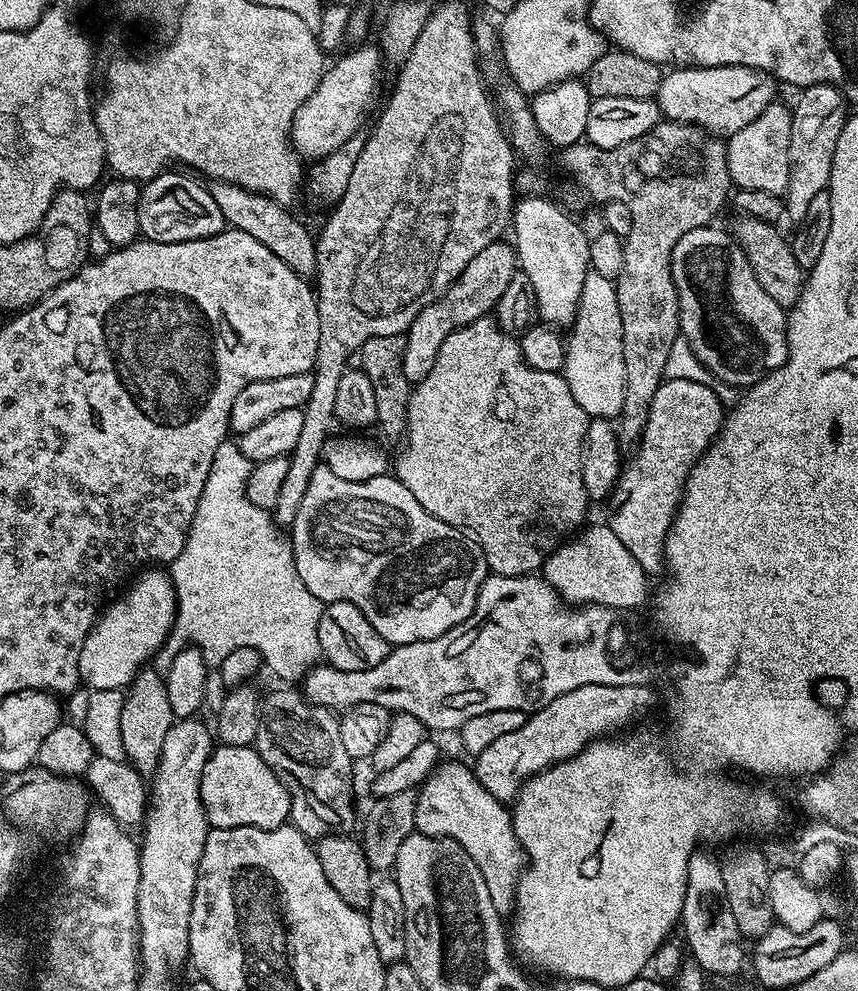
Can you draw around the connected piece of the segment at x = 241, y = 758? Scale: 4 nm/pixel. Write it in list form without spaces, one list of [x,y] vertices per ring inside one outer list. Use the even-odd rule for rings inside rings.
[[[213,747],[202,770],[200,797],[212,828],[283,828],[291,814],[293,797],[285,783],[256,752],[255,747]]]

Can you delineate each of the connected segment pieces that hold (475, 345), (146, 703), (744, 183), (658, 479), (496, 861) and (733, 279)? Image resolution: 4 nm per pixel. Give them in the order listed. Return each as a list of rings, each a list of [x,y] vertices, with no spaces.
[[[489,314],[466,326],[456,328],[446,338],[446,342],[442,342],[442,350],[438,350],[434,370],[430,370],[430,374],[426,374],[426,378],[413,387],[408,407],[408,430],[406,439],[403,441],[405,442],[404,449],[401,450],[397,460],[395,457],[394,475],[397,480],[404,483],[406,490],[410,490],[410,494],[414,494],[414,498],[418,498],[418,502],[422,502],[427,512],[434,514],[434,518],[442,518],[444,524],[462,528],[465,532],[474,534],[486,554],[489,569],[495,575],[536,574],[543,569],[548,556],[585,523],[584,515],[588,512],[590,501],[586,494],[586,482],[582,478],[582,458],[589,419],[590,417],[584,413],[582,406],[574,398],[574,394],[570,392],[570,386],[564,381],[563,375],[560,372],[534,370],[524,363],[519,339],[513,333],[500,327],[500,321],[495,315]]]
[[[154,668],[141,669],[125,695],[119,726],[124,755],[127,761],[144,776],[155,773],[157,762],[160,761],[162,744],[175,720],[161,673]]]
[[[774,102],[733,136],[727,137],[728,169],[733,185],[741,191],[762,190],[783,195],[790,178],[790,129],[793,126],[792,108]]]
[[[686,378],[665,379],[660,384],[640,442],[635,445],[636,453],[629,464],[627,461],[623,465],[620,480],[612,491],[612,517],[607,518],[606,524],[648,574],[665,567],[664,543],[680,508],[688,476],[724,425],[726,407],[712,387],[711,383]]]
[[[444,762],[433,769],[416,798],[416,831],[458,842],[458,846],[474,858],[474,866],[482,870],[486,890],[490,890],[494,906],[501,914],[513,911],[516,884],[522,875],[522,849],[514,834],[512,813],[501,800],[490,794],[490,790],[486,790],[486,786],[482,786],[482,782],[478,782],[469,765],[467,768],[464,764]]]
[[[716,227],[690,230],[690,234],[684,234],[672,251],[672,280],[680,302],[680,330],[694,354],[716,380],[751,386],[788,360],[788,317],[786,309],[762,290],[735,235]]]

